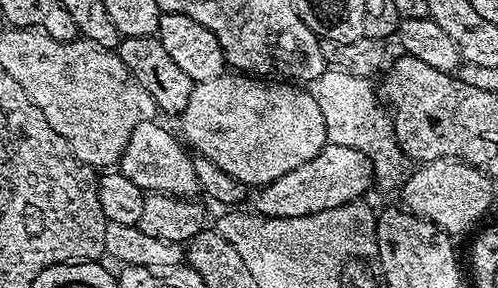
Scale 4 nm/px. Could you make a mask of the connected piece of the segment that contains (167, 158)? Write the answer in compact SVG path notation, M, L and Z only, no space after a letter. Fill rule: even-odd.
M154 120L140 122L140 126L132 130L132 138L128 138L128 146L120 161L120 170L124 178L132 178L132 182L136 182L136 186L140 186L147 194L163 192L169 196L197 197L200 185L194 156L184 147L183 141L175 136L168 129L161 128Z

